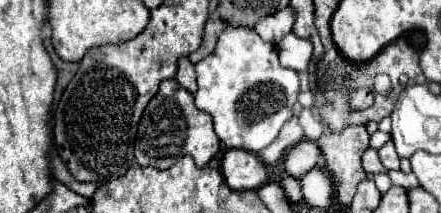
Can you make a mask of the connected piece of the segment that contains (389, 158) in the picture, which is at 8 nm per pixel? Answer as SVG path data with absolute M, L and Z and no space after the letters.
M391 140L383 148L379 148L379 160L387 170L399 170L399 156Z

